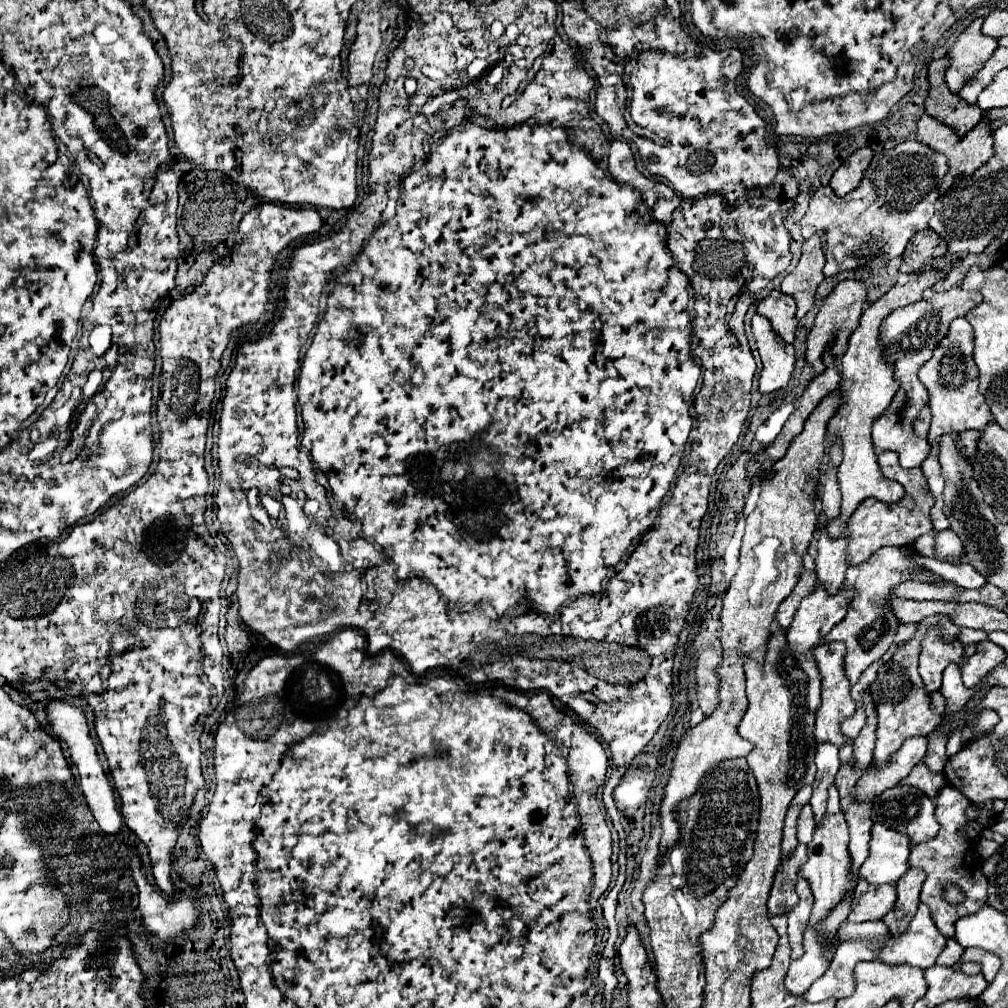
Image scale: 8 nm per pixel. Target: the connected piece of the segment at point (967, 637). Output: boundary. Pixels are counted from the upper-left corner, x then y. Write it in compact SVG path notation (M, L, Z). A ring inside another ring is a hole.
M960 629L960 641L964 643L980 643L986 641L988 633L986 631L972 631L972 629Z

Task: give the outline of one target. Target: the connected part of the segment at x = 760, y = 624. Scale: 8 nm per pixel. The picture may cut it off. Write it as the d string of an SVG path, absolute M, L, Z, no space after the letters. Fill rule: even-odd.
M842 389L826 395L816 411L808 417L804 431L794 437L786 455L772 465L770 477L762 479L762 491L756 509L746 519L746 533L742 537L740 549L740 567L724 595L722 607L722 663L716 667L718 673L718 697L720 703L712 715L708 715L696 727L688 727L686 733L678 741L678 749L674 755L672 771L668 783L664 787L664 799L660 803L660 849L658 861L666 855L668 847L678 843L680 839L680 821L678 821L678 805L692 797L702 777L716 767L720 761L746 757L752 751L752 743L746 743L738 733L736 727L746 711L746 685L744 685L744 661L748 657L762 663L766 653L766 641L774 623L774 613L778 605L790 595L796 585L802 557L808 551L810 541L814 539L816 531L816 515L814 515L814 471L824 461L826 453L826 425L830 417L840 409L842 403Z

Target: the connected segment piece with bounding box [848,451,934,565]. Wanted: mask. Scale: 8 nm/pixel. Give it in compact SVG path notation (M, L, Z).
M894 451L880 453L878 463L882 467L882 473L888 479L894 479L904 485L906 495L892 505L882 503L878 499L862 501L862 505L850 517L850 539L848 539L850 541L850 545L848 545L850 565L870 559L870 555L874 555L884 545L896 545L896 547L912 545L920 535L932 531L930 507L934 505L934 499L930 499L930 495L926 495L926 481L922 479L922 471L920 469L902 469L898 463L898 453L894 453Z

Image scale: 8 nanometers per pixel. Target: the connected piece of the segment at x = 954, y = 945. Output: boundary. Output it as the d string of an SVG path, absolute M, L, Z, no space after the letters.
M948 937L948 939L946 939L946 947L944 947L944 951L938 955L938 961L936 961L936 963L942 963L942 965L952 967L952 965L956 965L956 963L960 961L962 953L964 953L964 947L962 947L956 939Z

